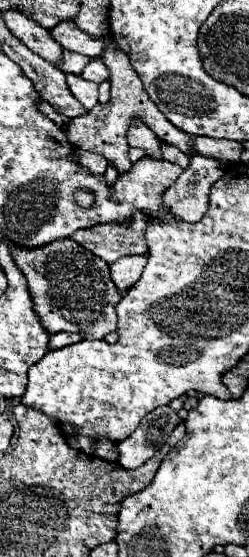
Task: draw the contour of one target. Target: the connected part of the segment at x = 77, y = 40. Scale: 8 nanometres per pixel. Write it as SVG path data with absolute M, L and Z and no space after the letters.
M64 20L64 24L58 24L56 28L52 28L50 34L62 48L74 50L92 58L100 56L102 50L106 48L106 38L86 36L86 32L80 32L80 28L76 28L74 20Z

